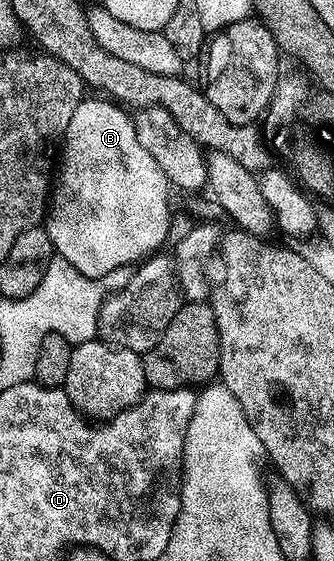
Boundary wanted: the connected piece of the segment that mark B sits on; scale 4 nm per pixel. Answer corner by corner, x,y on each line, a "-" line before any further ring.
82,98
59,144
59,166
43,226
60,258
89,279
105,279
112,271
128,268
128,263
144,260
169,239
171,184
163,169
155,165
155,157
139,145
130,112
108,98
93,98
97,99

